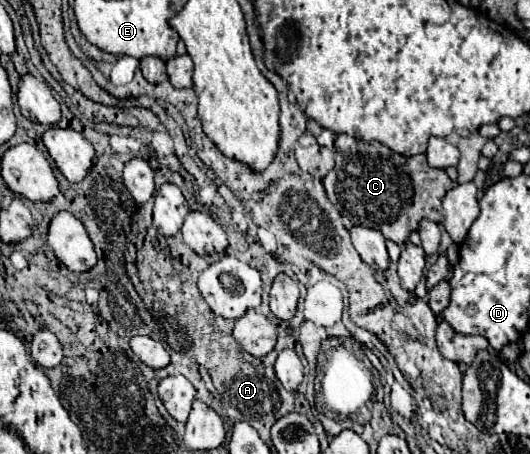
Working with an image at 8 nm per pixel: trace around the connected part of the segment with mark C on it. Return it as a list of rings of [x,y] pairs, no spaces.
[[[337,135],[335,139],[335,173],[341,213],[353,225],[377,229],[399,245],[407,241],[407,235],[419,227],[423,217],[435,223],[443,221],[441,201],[453,187],[443,169],[429,167],[425,155],[403,157],[377,141],[361,141],[349,135]]]

